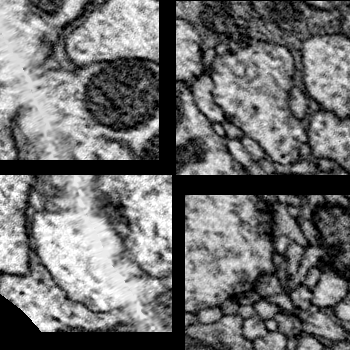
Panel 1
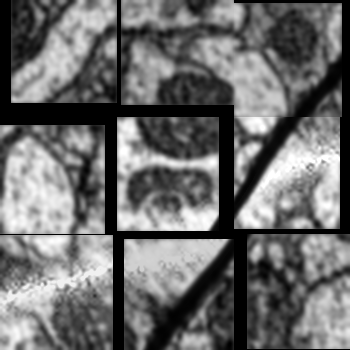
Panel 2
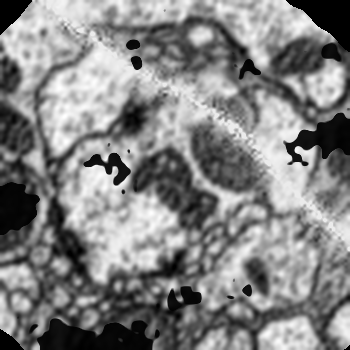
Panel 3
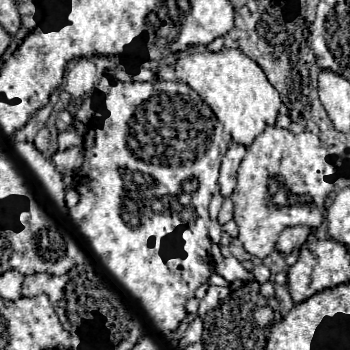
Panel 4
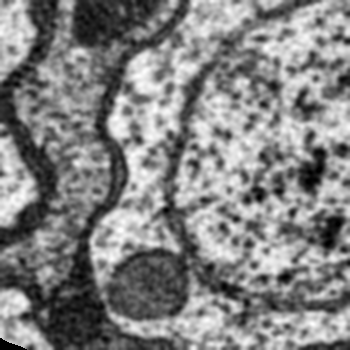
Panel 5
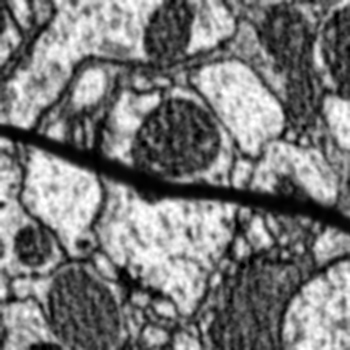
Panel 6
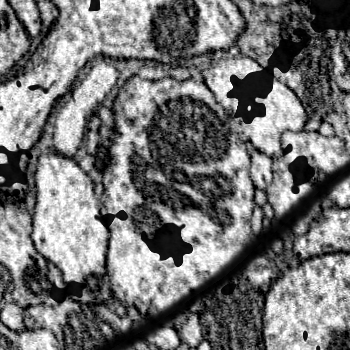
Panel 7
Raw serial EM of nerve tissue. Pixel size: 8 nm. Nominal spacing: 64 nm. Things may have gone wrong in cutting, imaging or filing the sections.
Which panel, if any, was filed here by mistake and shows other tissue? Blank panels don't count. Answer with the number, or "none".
5

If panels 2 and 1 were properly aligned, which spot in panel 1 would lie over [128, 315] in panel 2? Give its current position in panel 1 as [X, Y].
[214, 332]

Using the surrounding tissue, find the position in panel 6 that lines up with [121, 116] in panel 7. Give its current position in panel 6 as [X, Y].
[106, 132]

